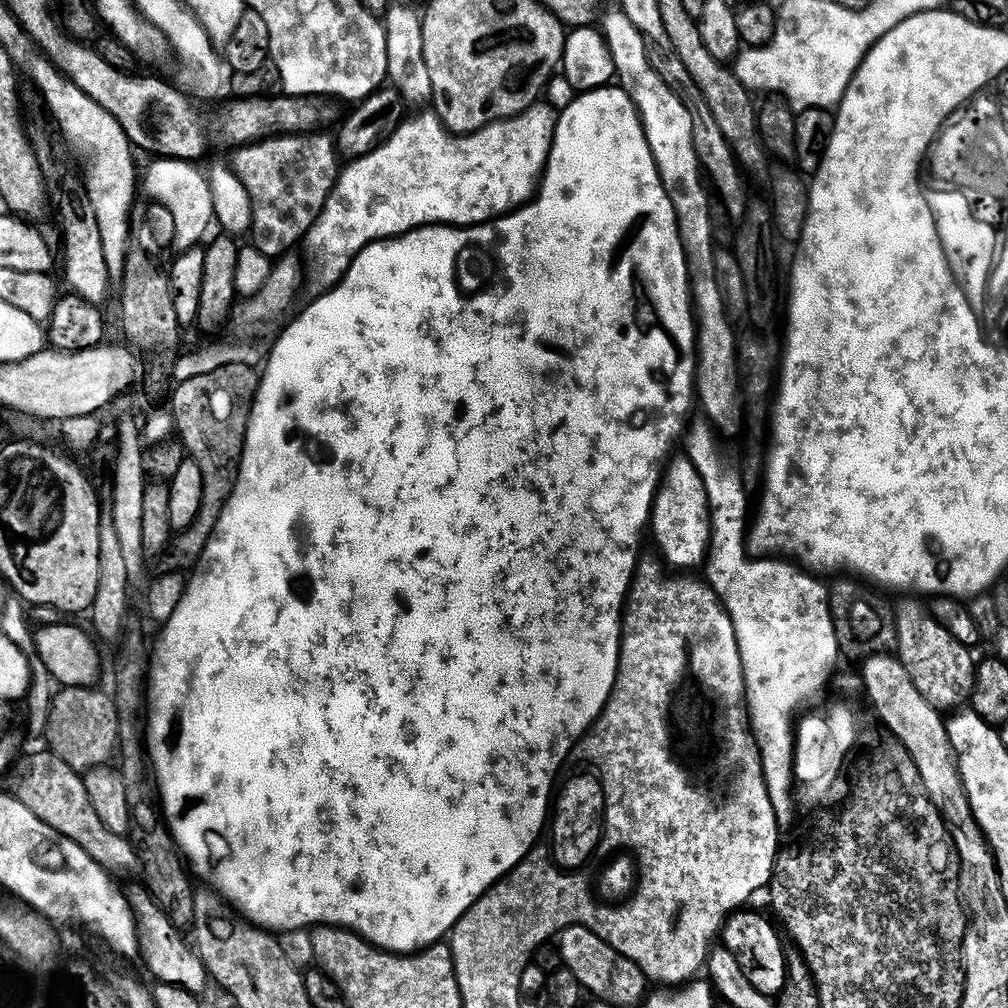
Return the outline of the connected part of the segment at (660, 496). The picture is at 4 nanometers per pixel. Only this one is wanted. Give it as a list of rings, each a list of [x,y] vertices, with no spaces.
[[[686,456],[674,459],[665,467],[653,499],[652,514],[650,517],[650,528],[654,530],[654,538],[662,552],[663,561],[676,570],[692,570],[692,567],[700,565],[707,557],[708,540],[711,536],[709,526],[708,496],[705,493],[704,483],[701,476],[697,474],[696,467],[689,462]]]

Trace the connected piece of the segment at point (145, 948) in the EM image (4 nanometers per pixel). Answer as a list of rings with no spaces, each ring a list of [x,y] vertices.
[[[136,882],[129,888],[126,901],[136,919],[139,951],[142,956],[144,952],[144,960],[148,963],[151,974],[156,978],[155,981],[180,986],[196,995],[203,995],[206,982],[208,983],[204,964],[193,947],[182,940],[181,931],[173,926],[169,917],[154,903],[143,883]]]

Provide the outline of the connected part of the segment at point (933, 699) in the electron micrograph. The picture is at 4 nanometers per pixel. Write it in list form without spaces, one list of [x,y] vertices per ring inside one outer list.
[[[906,598],[895,609],[896,656],[910,680],[927,702],[939,712],[947,712],[962,702],[962,694],[971,693],[976,664],[971,649],[957,642],[949,631],[934,620],[920,603]]]

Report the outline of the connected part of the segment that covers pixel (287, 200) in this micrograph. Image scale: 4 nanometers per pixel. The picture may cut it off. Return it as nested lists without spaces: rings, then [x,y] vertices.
[[[320,134],[277,136],[274,140],[261,140],[259,144],[235,149],[234,156],[245,159],[245,166],[253,168],[252,176],[241,175],[240,181],[252,199],[250,240],[255,248],[262,250],[262,254],[280,258],[291,253],[295,249],[292,247],[299,245],[310,226],[314,226],[332,187],[336,185],[338,154],[329,137],[327,140],[316,135]]]

